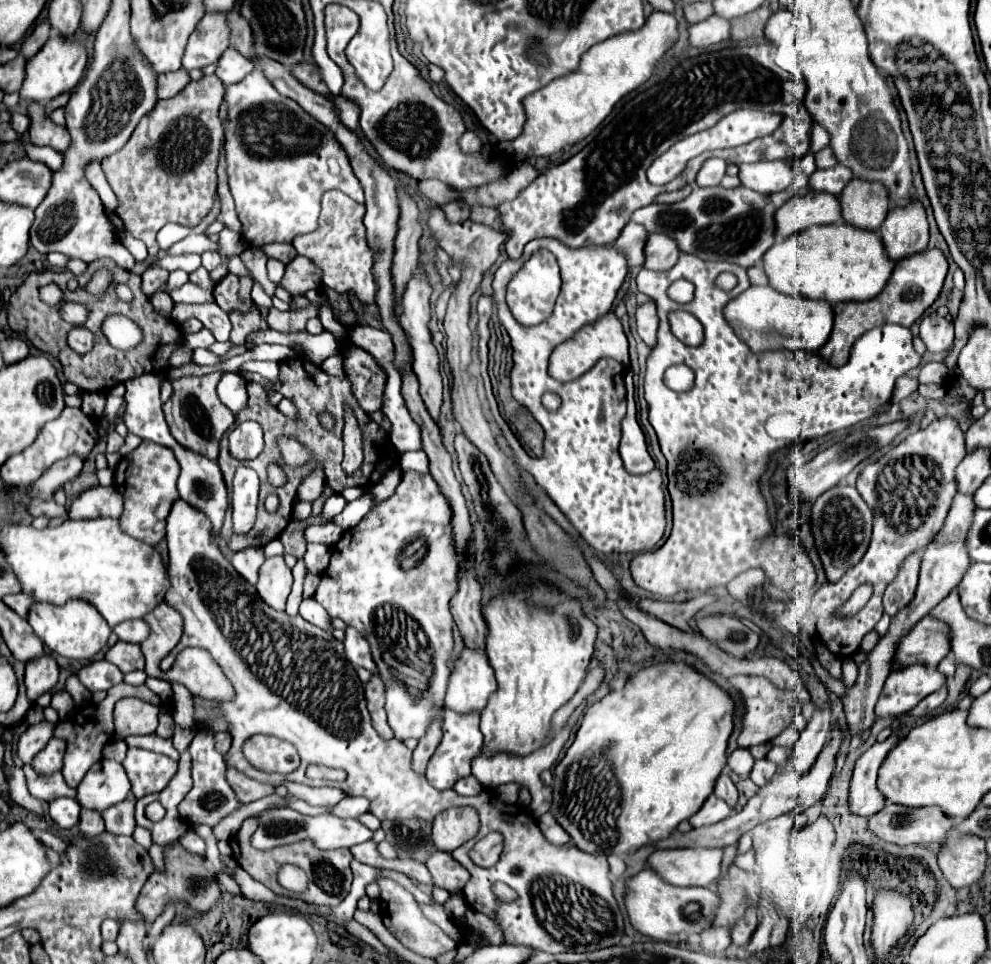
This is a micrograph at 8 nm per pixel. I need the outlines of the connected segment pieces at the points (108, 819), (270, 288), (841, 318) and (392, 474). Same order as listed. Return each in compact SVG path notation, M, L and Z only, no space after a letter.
M136 798L122 800L122 804L114 804L102 812L102 818L106 822L106 830L112 834L132 834L134 832L134 804Z
M246 248L242 254L240 254L244 266L248 268L250 272L250 278L257 281L266 293L273 297L275 293L276 284L268 278L268 272L266 272L266 254L260 250L260 248Z
M924 250L920 254L908 256L904 260L898 260L894 264L892 276L886 284L886 288L872 300L866 302L840 302L834 306L834 328L828 338L828 342L818 350L822 354L822 360L828 360L830 366L842 366L846 364L850 356L850 348L858 336L862 336L866 330L874 326L882 326L886 322L894 322L900 326L910 326L916 322L938 298L944 278L948 272L948 262L942 250Z
M390 470L390 472L384 476L384 480L380 480L378 484L374 484L374 486L370 488L370 492L376 496L376 502L382 502L382 500L386 500L388 496L394 494L394 488L396 488L398 482L400 482L400 472L398 472L398 470Z

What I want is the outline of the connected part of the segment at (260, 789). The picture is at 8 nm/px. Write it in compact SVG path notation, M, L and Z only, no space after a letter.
M228 768L226 778L228 778L232 790L236 792L238 800L244 802L244 804L260 800L260 798L264 798L264 796L268 796L268 794L274 792L274 788L270 784L260 784L256 780L250 780L248 776L244 776L242 772L238 772L234 768Z

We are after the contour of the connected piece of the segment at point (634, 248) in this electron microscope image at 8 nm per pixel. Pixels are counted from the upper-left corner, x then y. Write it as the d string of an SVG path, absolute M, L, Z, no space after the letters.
M632 220L624 226L622 234L614 242L614 246L620 248L620 252L626 256L628 266L642 266L644 264L644 244L646 244L646 228L640 224L634 224Z

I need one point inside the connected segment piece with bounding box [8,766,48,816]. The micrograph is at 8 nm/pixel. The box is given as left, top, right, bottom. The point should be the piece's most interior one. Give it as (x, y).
(17, 783)

